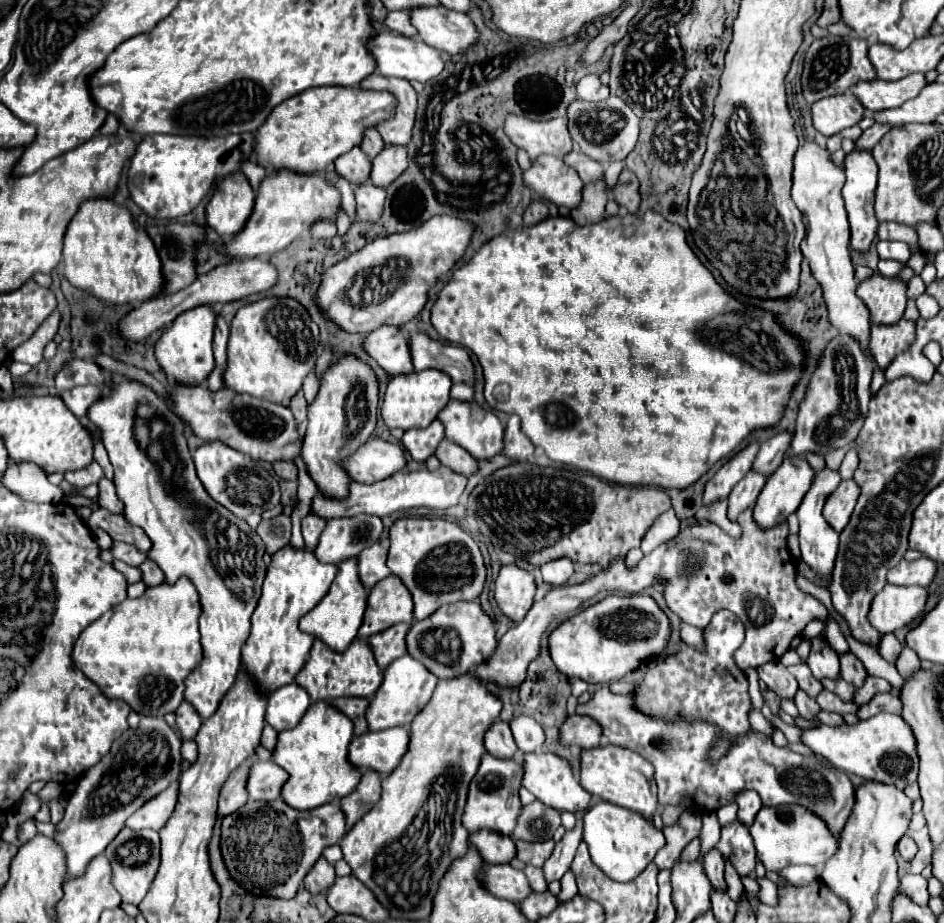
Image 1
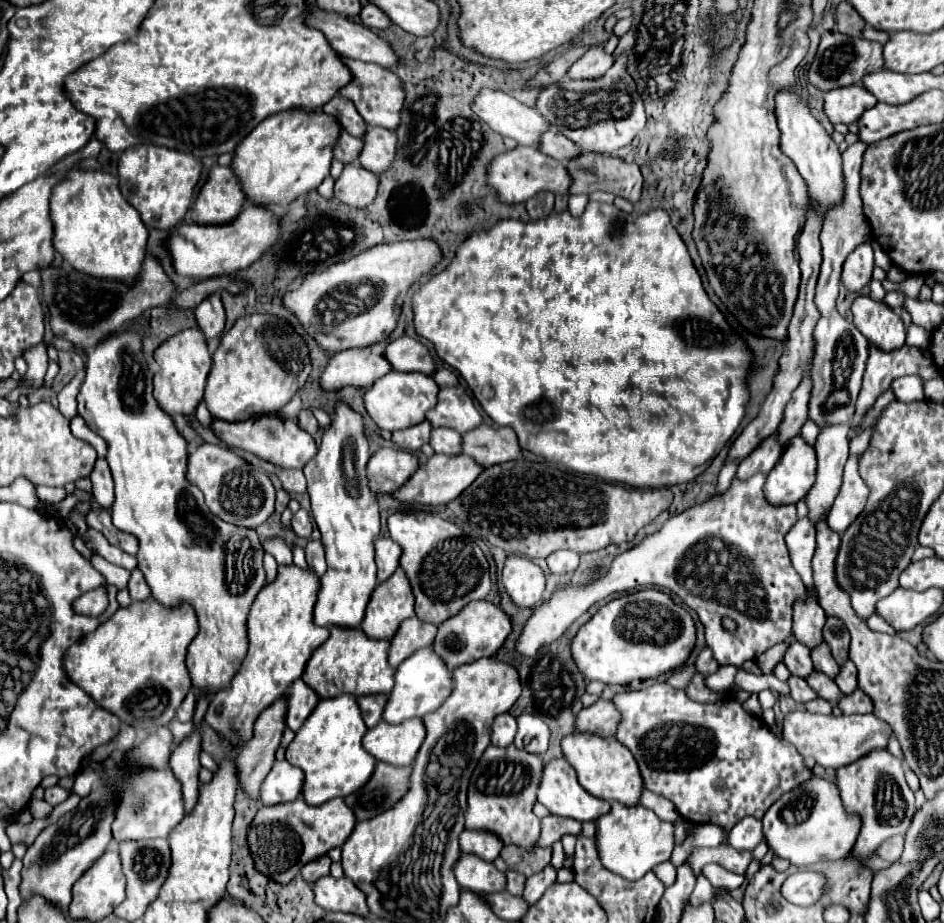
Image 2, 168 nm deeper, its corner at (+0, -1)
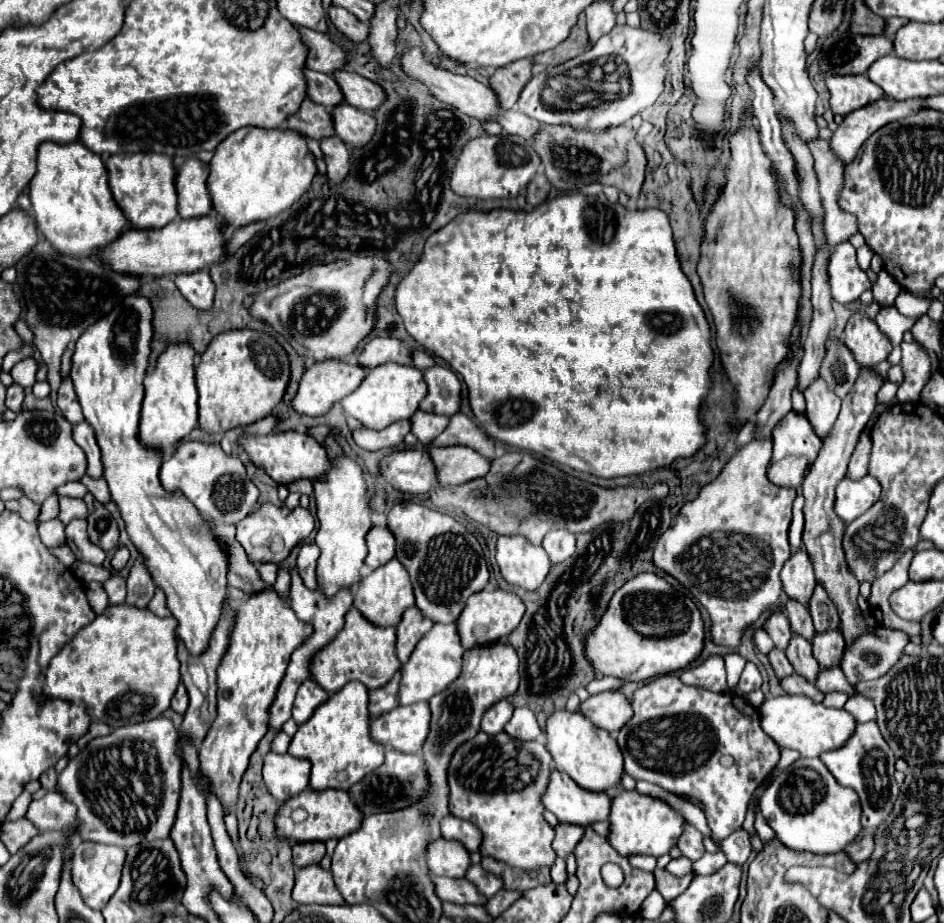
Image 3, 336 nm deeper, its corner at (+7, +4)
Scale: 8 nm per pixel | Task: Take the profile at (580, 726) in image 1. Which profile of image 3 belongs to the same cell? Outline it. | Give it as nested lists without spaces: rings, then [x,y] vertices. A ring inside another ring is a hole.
[[[602,692],[590,696],[580,704],[580,712],[590,718],[594,726],[606,732],[618,732],[632,718],[630,700],[622,692]]]

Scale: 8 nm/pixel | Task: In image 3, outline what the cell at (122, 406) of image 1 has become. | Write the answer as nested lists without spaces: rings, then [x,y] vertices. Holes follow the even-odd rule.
[[[130,294],[124,298],[120,306],[88,326],[78,338],[70,378],[84,418],[96,430],[104,478],[126,522],[126,532],[146,558],[156,586],[164,590],[168,608],[178,620],[178,636],[190,654],[198,656],[206,650],[212,630],[220,620],[222,602],[228,596],[228,582],[224,574],[224,554],[220,554],[220,546],[208,538],[204,516],[200,516],[192,502],[184,502],[180,494],[168,494],[160,486],[158,470],[162,452],[144,448],[136,438],[144,400],[142,380],[146,376],[150,340],[154,336],[152,318],[154,310],[146,296]]]

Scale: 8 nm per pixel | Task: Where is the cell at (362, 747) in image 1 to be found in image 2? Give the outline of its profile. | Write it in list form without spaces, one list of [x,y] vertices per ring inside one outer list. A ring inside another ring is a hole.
[[[407,719],[407,723],[399,723],[395,727],[381,721],[375,729],[365,733],[363,747],[377,761],[401,767],[413,763],[423,737],[425,727],[421,719]]]

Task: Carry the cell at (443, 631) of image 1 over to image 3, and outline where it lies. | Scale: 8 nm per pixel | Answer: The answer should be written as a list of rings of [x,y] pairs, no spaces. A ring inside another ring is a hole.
[[[482,590],[482,592],[472,594],[468,598],[460,618],[456,620],[458,630],[460,630],[460,638],[464,642],[464,648],[474,648],[474,646],[484,646],[484,644],[506,640],[508,634],[520,624],[524,610],[526,608],[524,608],[522,600],[512,592]]]

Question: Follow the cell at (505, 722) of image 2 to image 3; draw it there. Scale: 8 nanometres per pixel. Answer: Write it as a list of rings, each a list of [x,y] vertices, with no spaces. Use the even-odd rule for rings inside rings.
[[[504,698],[500,702],[496,702],[494,706],[490,706],[484,716],[482,716],[482,722],[480,722],[480,728],[486,732],[486,734],[498,734],[504,730],[506,722],[512,718],[512,704]]]

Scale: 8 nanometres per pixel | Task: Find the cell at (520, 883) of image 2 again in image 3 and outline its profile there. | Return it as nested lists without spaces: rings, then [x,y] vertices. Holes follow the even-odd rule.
[[[472,864],[472,866],[468,868],[466,880],[470,880],[470,882],[478,888],[478,892],[480,892],[482,896],[486,896],[486,898],[492,898],[492,896],[502,888],[500,878],[496,878],[494,874],[488,874],[486,870],[482,870],[480,864]]]

